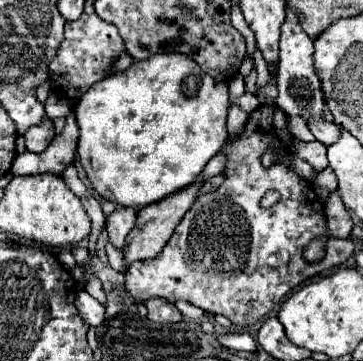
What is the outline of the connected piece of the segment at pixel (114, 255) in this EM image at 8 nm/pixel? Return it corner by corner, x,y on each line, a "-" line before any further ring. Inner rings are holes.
111,242
105,244
105,252
107,252
107,258
109,258
109,264
117,270
117,272
123,272
125,274
125,264
123,264
123,254
121,250
115,250
115,246
111,246

